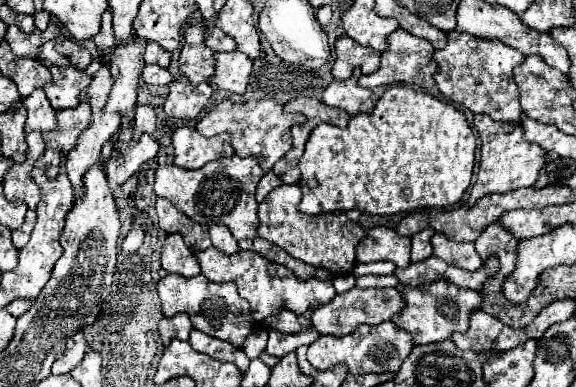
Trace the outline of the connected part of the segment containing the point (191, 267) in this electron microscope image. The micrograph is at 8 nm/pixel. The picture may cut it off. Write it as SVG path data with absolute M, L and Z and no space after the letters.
M177 233L167 235L165 239L165 245L161 249L161 267L167 273L179 273L185 277L193 277L201 273L197 257L185 247L183 237Z

